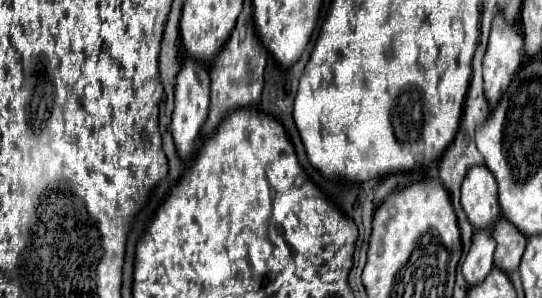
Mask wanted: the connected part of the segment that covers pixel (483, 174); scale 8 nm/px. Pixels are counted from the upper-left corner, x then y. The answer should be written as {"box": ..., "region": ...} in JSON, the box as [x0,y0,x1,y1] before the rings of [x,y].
{"box":[461,166,501,228],"region":[[[473,166],[461,186],[461,206],[473,228],[491,228],[501,216],[497,182],[485,166]]]}

